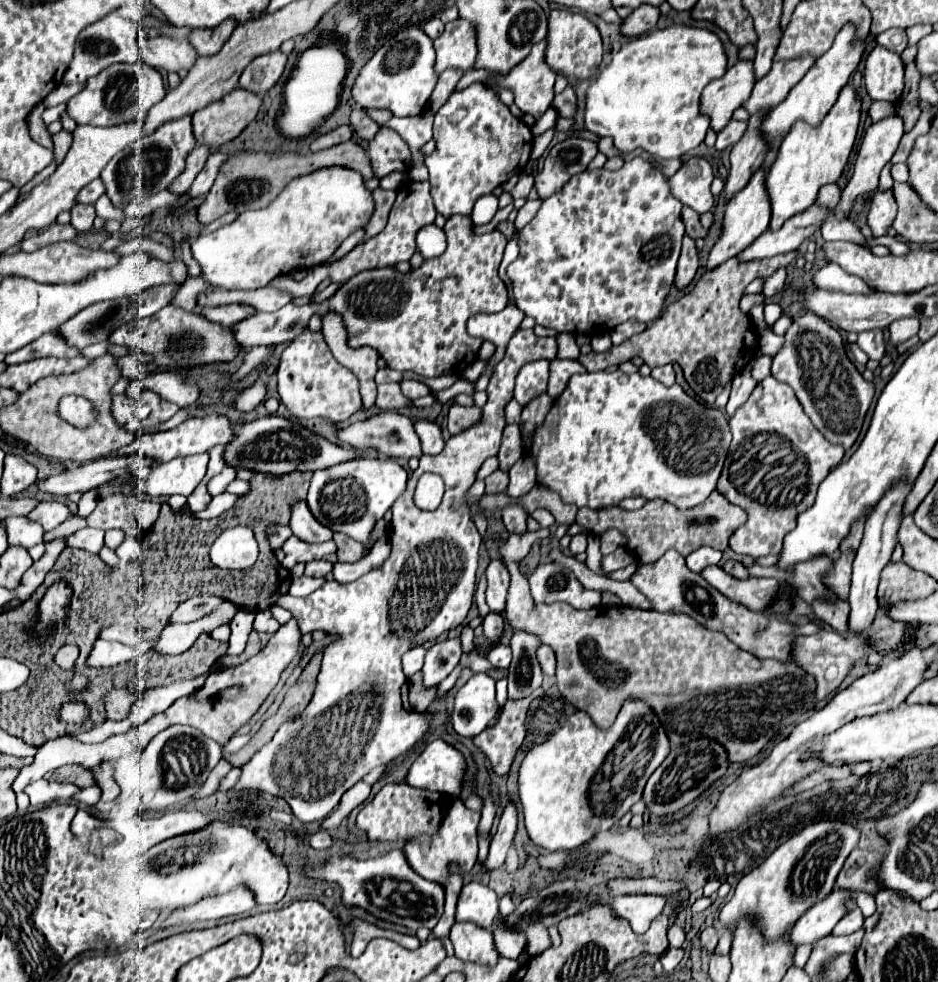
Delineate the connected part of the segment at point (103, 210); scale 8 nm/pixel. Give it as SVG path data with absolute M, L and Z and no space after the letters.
M103 193L103 195L97 199L95 209L97 209L97 215L101 215L101 217L105 217L105 219L119 219L119 221L123 221L123 213L113 207L111 199L107 197L107 193Z

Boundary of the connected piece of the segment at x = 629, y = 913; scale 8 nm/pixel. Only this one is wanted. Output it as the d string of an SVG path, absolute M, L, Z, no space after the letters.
M623 895L607 897L615 915L627 919L635 933L645 933L651 921L663 911L667 897L663 895Z

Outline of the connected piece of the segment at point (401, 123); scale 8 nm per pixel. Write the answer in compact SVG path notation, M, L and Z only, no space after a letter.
M425 111L425 115L417 117L392 117L391 121L380 127L391 127L399 133L413 151L413 167L421 167L425 161L423 145L433 138L433 122L434 113Z

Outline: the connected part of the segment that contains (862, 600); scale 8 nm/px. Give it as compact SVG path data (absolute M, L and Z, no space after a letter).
M895 485L891 491L885 493L885 497L879 501L879 505L875 507L875 511L869 515L869 519L865 521L865 533L863 533L863 541L861 547L857 549L855 561L853 561L853 581L851 581L851 591L849 591L849 605L851 605L851 613L849 613L849 633L859 635L863 631L869 629L869 623L873 623L875 613L877 613L877 583L879 583L879 573L881 569L889 563L891 553L895 549L897 543L897 529L901 523L901 507L903 501L907 497L907 493L911 491L911 485Z

